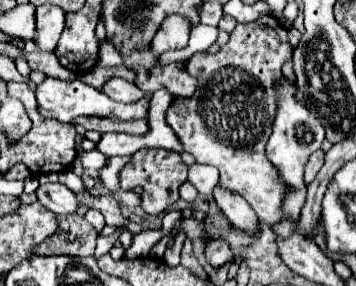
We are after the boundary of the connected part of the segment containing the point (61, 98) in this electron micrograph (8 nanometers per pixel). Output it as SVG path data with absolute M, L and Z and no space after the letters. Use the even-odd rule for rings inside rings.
M47 77L41 85L37 85L35 89L37 95L37 103L39 103L39 113L43 117L51 117L57 121L73 121L77 117L113 117L119 121L131 121L131 119L149 119L149 101L153 97L153 93L145 93L145 97L141 101L135 103L117 103L111 101L105 93L97 91L95 87L73 79L73 81L61 81L61 79L53 79Z

